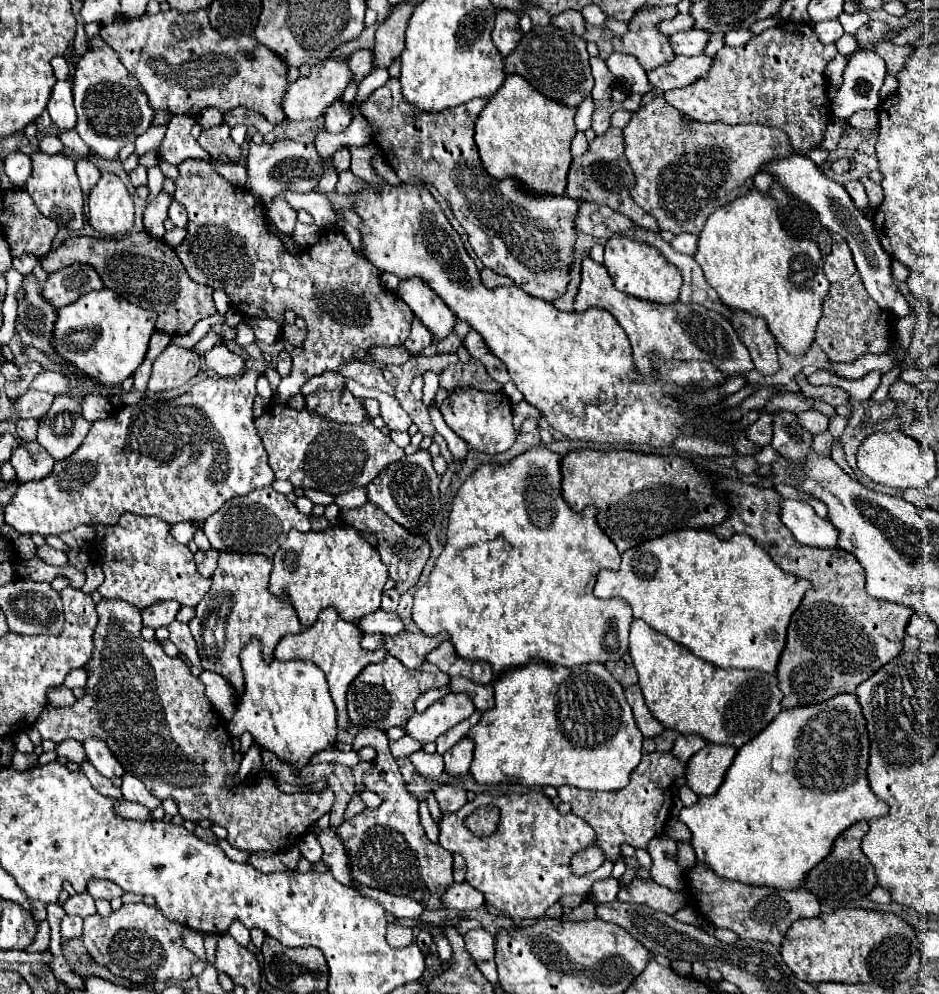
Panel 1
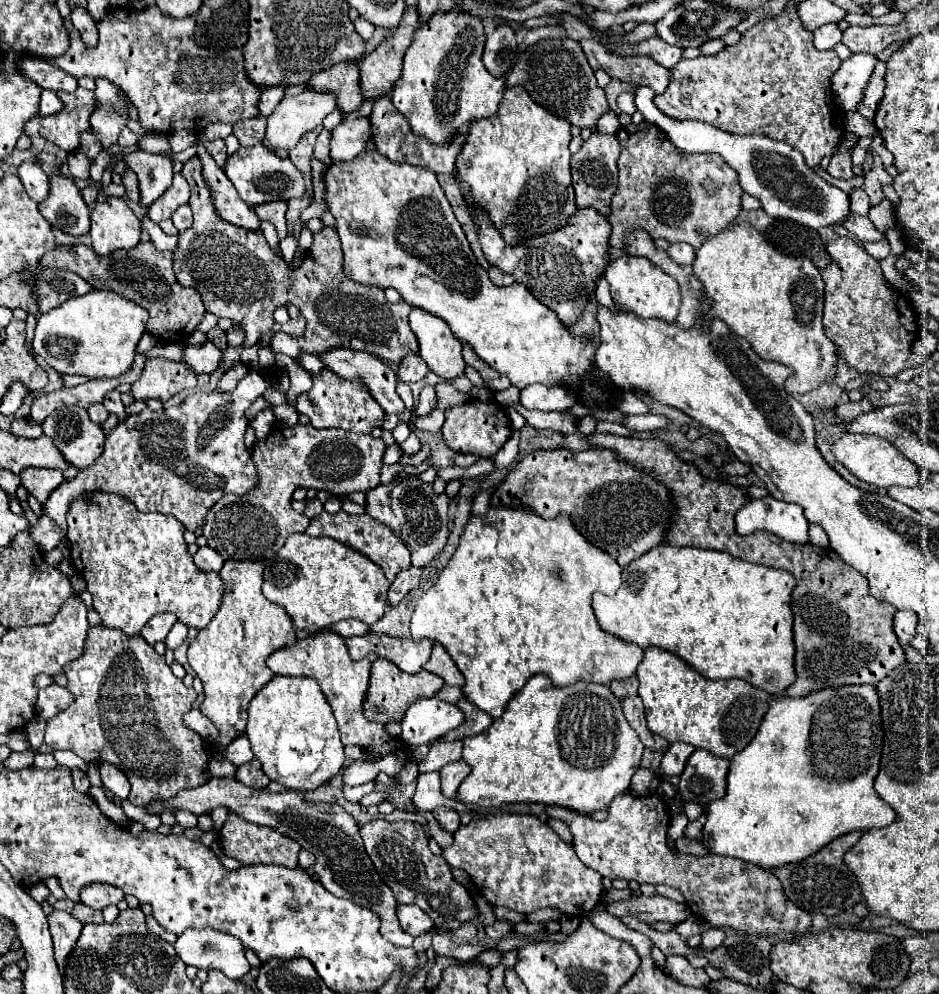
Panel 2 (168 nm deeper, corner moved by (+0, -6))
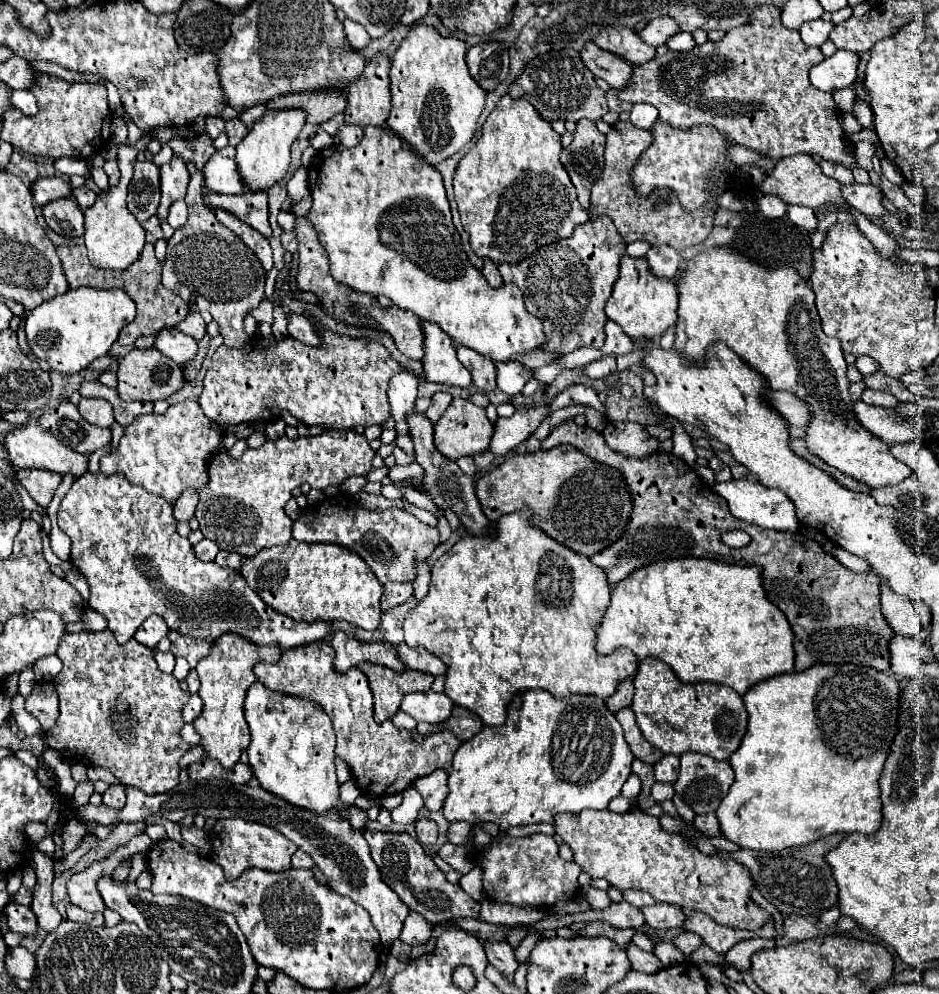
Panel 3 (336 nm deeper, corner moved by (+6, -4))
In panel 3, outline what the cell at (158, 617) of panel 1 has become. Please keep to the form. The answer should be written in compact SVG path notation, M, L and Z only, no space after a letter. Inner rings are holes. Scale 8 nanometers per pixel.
M150 616L142 622L142 626L136 630L134 640L138 640L140 644L148 646L148 648L156 648L156 644L168 634L168 626L162 618L158 616Z

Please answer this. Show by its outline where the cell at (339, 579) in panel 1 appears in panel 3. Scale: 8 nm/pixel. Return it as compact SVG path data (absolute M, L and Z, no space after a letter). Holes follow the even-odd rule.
M294 538L286 544L278 544L266 550L260 550L256 556L246 558L242 566L242 576L248 586L274 610L298 620L346 620L364 630L376 630L380 624L380 594L382 584L370 570L370 566L352 550L338 544L318 544L318 542L296 542Z

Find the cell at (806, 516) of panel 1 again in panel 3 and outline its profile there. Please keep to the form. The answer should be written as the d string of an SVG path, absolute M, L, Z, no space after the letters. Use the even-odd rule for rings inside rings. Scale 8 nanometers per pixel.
M750 480L718 482L718 484L714 484L714 492L720 494L722 498L726 498L730 512L738 520L762 526L766 530L786 530L786 532L796 532L800 526L798 518L796 518L794 504L790 502L790 498L786 498L786 494L782 494L780 490L762 486L760 482L750 482Z

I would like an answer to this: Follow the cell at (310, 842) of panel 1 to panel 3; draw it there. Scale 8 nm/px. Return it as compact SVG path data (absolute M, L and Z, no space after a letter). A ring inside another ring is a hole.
M296 850L292 854L292 866L294 868L312 868L314 862L312 862L312 858L304 850Z

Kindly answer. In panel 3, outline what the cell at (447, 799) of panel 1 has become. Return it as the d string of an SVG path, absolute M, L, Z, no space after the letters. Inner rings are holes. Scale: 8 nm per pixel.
M420 818L416 822L416 834L418 834L418 840L426 846L434 844L436 838L438 838L438 824L434 820L428 820L428 818Z

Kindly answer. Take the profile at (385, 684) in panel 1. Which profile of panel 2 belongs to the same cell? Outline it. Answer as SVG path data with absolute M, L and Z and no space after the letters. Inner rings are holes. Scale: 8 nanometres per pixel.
M376 658L372 664L368 700L364 702L364 714L368 716L368 720L382 722L382 724L386 724L390 720L400 720L410 702L414 702L418 698L432 698L442 686L444 686L444 680L436 674L430 674L426 670L420 670L418 674L406 674L390 660Z

